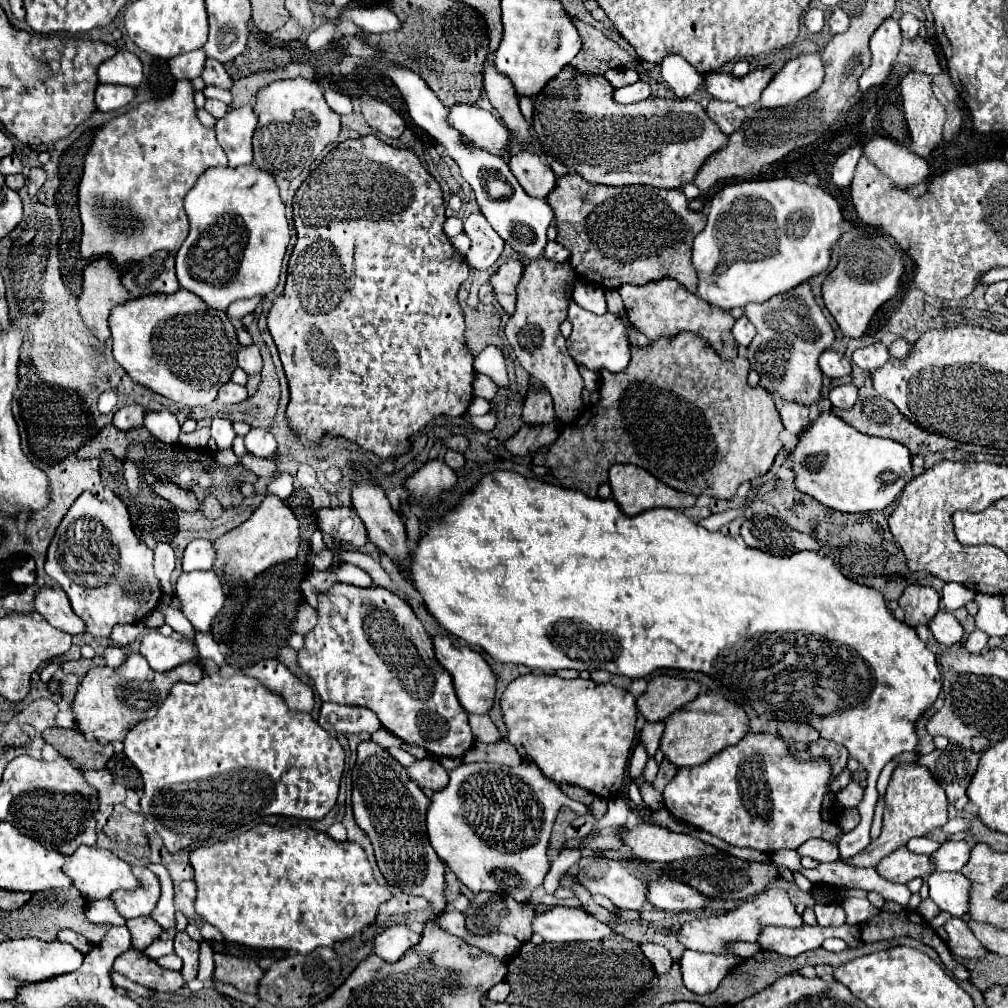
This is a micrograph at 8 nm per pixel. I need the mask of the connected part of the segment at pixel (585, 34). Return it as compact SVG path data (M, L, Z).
M575 20L575 24L583 38L583 50L575 60L571 60L569 66L583 68L585 72L591 72L591 74L605 74L609 68L639 64L625 50L621 50L613 40L605 38L601 30L595 30L593 26L583 24L579 20Z

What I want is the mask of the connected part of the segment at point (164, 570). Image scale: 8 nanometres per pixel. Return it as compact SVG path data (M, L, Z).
M159 542L155 548L155 574L161 580L161 590L165 594L173 592L171 582L169 582L173 568L175 568L175 556L173 556L171 546L167 542Z

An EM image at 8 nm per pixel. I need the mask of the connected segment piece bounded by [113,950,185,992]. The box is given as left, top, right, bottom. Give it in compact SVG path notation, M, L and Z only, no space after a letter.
M127 950L125 954L117 956L113 970L141 986L147 986L159 992L177 992L185 984L181 978L181 972L163 970L155 964L155 960L147 958L143 952L137 952L137 950Z

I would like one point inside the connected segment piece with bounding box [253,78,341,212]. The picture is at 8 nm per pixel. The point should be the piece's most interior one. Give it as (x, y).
(295, 125)

